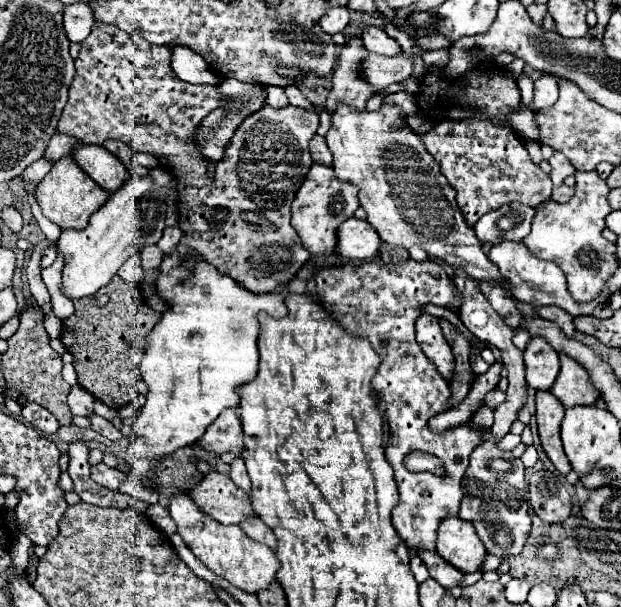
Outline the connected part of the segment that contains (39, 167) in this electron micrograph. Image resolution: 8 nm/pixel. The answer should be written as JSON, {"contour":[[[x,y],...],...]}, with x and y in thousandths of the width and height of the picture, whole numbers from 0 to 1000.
{"contour":[[[66,260],[66,264],[60,264],[56,270],[50,270],[50,277],[43,277],[31,293],[34,293],[37,300],[56,303],[56,300],[66,300],[66,297],[76,290],[79,280],[82,280],[82,267],[76,267],[72,260]]]}

